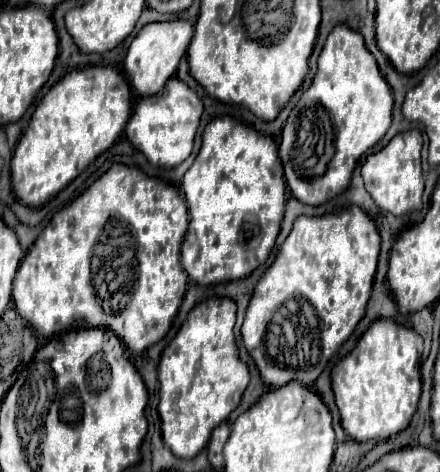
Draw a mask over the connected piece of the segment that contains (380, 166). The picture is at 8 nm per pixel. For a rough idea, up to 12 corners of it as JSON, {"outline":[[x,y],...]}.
{"outline":[[422,134],[366,156],[362,178],[394,216],[422,208]]}

